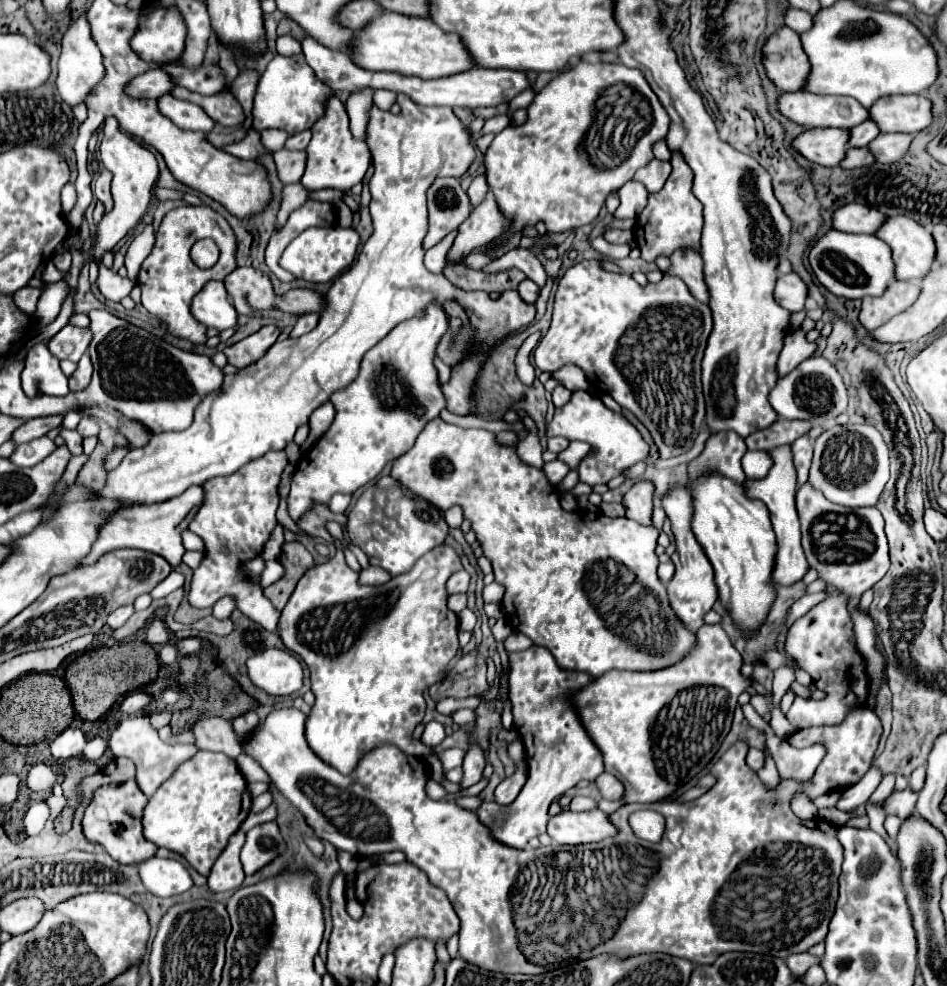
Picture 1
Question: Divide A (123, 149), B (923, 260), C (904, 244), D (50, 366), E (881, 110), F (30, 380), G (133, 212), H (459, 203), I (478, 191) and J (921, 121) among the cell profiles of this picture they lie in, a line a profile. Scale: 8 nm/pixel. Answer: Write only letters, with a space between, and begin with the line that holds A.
A G
B C
D F
E J
H
I

